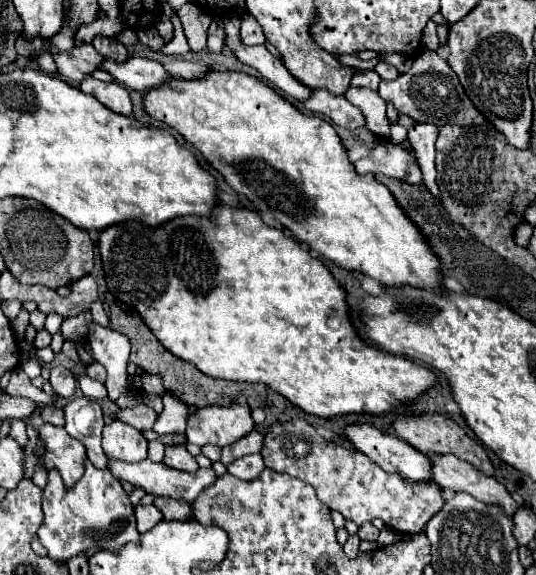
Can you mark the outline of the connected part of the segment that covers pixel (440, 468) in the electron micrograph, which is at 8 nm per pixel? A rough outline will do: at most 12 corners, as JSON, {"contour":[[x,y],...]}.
{"contour":[[428,455],[432,481],[482,503],[520,509],[494,477],[456,455]]}

